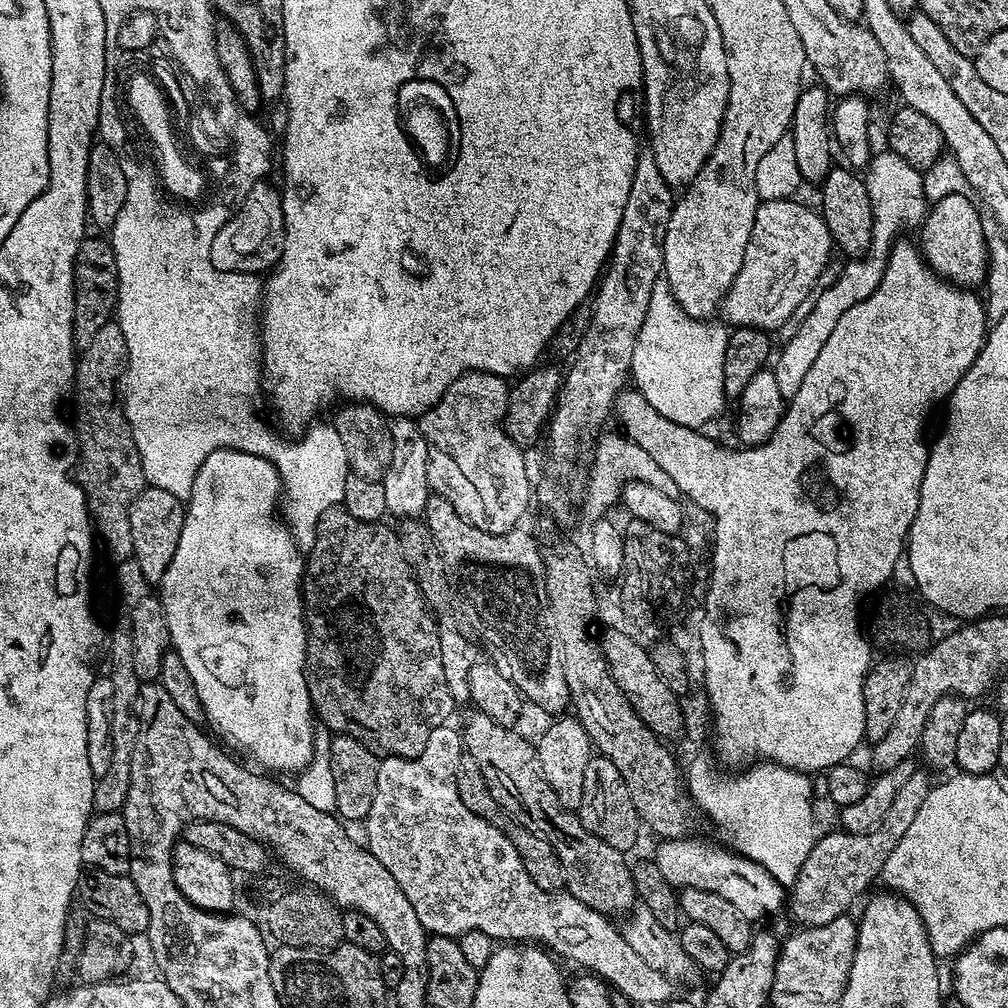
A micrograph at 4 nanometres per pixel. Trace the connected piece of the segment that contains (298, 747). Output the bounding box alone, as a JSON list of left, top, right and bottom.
[158,448,314,774]

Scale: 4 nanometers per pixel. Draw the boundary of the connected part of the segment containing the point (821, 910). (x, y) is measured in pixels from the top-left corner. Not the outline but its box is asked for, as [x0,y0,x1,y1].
[790,770,930,927]

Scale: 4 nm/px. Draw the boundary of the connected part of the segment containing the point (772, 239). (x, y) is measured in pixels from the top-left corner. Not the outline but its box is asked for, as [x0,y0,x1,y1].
[722,198,834,330]

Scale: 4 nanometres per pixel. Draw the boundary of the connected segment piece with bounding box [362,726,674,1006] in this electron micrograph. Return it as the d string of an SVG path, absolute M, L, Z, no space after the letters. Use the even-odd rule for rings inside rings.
M452 726L436 728L434 734L430 734L430 742L426 742L422 754L409 757L385 755L380 760L380 765L378 766L378 790L374 790L374 802L371 802L367 819L362 824L365 834L368 835L368 840L366 839L367 848L372 851L374 858L378 858L378 862L382 862L382 866L386 866L386 870L390 870L390 874L394 874L394 879L397 880L398 886L402 886L402 894L406 894L406 898L410 898L410 906L414 906L414 914L418 914L418 922L422 922L424 931L433 936L450 936L453 938L462 937L468 931L481 931L494 942L539 942L553 953L558 952L560 955L565 956L566 959L573 960L576 964L581 964L584 967L581 969L587 970L591 975L599 976L605 984L615 989L619 995L632 1001L633 1005L667 1005L668 1001L673 999L674 996L674 992L672 992L672 988L674 988L673 981L668 980L662 974L658 974L658 970L654 970L651 966L646 966L646 962L642 962L642 958L638 958L637 952L630 947L630 942L626 942L623 931L617 925L615 928L608 921L611 919L605 913L596 912L590 906L578 902L578 898L571 896L567 890L547 892L546 890L539 889L531 881L530 875L523 868L518 851L515 850L512 844L509 844L507 835L490 822L483 820L483 818L476 814L472 814L462 804L462 799L459 798L458 786L456 785L456 771L459 768L461 755L462 736L457 729L455 732Z

